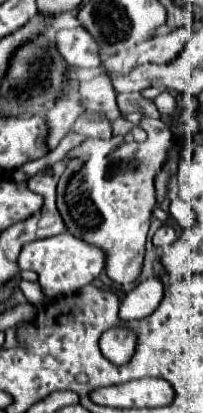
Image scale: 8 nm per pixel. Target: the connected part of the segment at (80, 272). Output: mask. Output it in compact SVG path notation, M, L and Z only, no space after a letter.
M62 233L62 235L26 243L20 253L18 265L22 267L22 271L32 269L38 273L38 277L40 277L38 281L44 289L46 303L48 303L50 299L56 299L58 295L62 297L66 293L72 293L74 289L80 289L80 287L92 283L106 267L106 253L100 247L74 237L72 233Z

